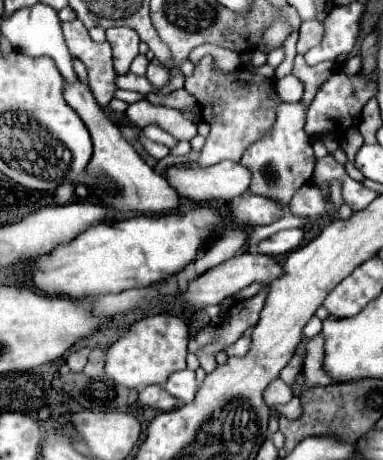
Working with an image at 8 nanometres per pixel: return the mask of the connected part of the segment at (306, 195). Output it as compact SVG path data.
M311 183L303 185L297 191L297 197L291 199L289 209L295 217L301 217L301 219L319 219L325 215L325 203L319 195L319 189L313 187Z

